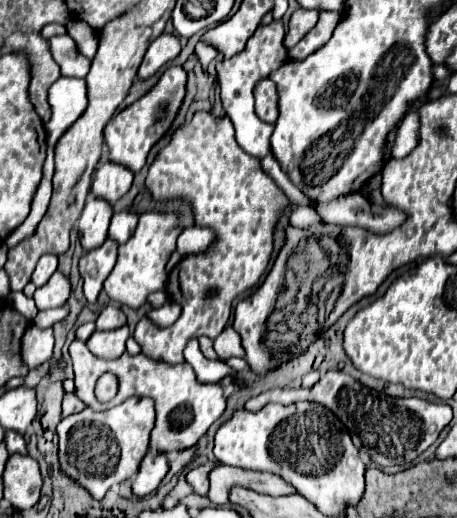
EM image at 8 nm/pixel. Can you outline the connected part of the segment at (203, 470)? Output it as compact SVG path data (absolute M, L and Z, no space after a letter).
M204 464L204 466L198 466L198 468L192 468L188 474L186 474L186 482L194 488L196 494L200 496L206 496L208 492L208 470L212 468L212 464Z

